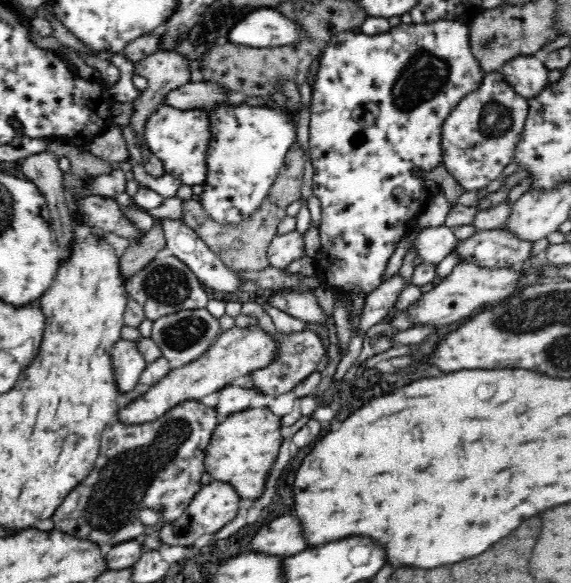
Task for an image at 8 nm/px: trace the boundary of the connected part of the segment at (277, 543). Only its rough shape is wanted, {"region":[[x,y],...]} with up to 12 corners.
{"region":[[278,517],[256,533],[258,553],[290,557],[308,545],[296,517]]}

